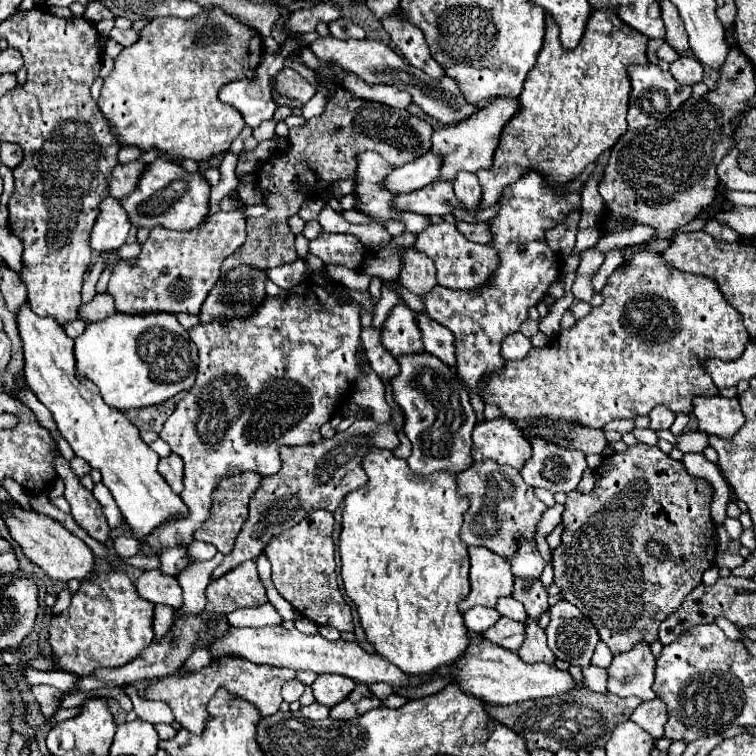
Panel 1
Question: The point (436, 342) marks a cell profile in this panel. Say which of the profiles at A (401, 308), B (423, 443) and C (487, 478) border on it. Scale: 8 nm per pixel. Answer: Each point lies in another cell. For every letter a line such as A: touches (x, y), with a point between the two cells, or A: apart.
A: touches (420, 332)
B: touches (439, 359)
C: apart

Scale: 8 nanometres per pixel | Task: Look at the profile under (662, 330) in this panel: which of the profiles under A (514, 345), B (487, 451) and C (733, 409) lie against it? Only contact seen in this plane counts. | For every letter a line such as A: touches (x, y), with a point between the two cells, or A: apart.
A: touches (521, 359)
B: touches (509, 418)
C: touches (701, 396)

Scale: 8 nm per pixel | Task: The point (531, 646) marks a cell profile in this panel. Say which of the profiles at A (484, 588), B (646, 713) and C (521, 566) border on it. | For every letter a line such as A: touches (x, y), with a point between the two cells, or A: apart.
A: apart
B: apart
C: apart

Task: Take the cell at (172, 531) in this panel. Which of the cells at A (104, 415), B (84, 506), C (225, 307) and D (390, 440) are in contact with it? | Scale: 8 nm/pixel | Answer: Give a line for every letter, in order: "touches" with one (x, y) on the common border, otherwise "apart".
A: touches (171, 521)
B: apart
C: touches (235, 319)
D: touches (289, 446)

